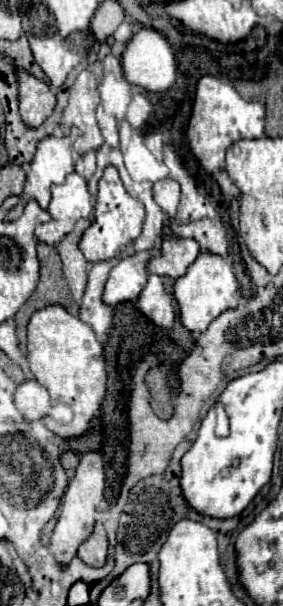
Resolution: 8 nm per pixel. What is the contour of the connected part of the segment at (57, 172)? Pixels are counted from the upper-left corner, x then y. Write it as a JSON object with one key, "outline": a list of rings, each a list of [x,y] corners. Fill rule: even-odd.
{"outline":[[[46,136],[38,142],[36,156],[30,164],[24,186],[24,200],[34,198],[42,208],[48,208],[50,186],[74,172],[74,158],[70,148],[72,140],[68,136]]]}

